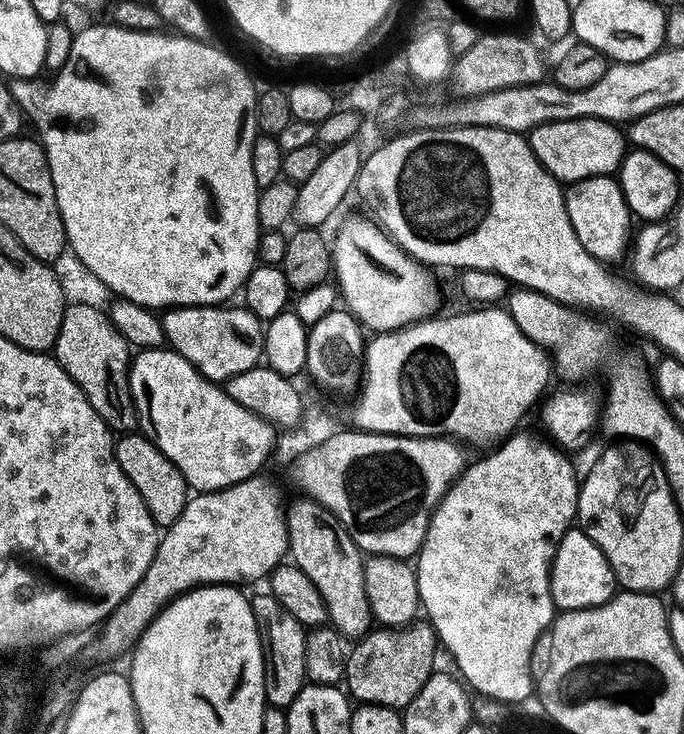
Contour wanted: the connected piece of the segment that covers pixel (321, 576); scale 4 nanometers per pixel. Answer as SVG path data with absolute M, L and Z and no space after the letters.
M303 498L287 509L288 550L291 563L310 578L316 595L328 607L331 627L344 638L363 638L374 628L370 600L366 592L365 553L352 541L352 535L341 526L334 514L327 512L311 498Z

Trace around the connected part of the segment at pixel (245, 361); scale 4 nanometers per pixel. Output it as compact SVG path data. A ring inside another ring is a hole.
M236 306L174 308L162 316L167 347L221 386L238 378L238 374L246 374L246 370L261 367L265 359L265 325L247 307L232 307Z

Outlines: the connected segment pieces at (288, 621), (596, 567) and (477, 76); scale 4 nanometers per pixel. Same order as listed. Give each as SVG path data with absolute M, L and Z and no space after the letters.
M264 592L258 597L254 596L251 601L259 626L260 641L263 642L267 700L271 707L286 710L293 704L294 699L298 698L298 694L308 682L305 668L308 632L298 622L299 617L285 610L271 593Z
M573 530L560 544L556 561L552 564L552 601L561 613L581 612L608 604L618 594L616 575L602 550L585 532Z
M486 34L468 52L455 61L452 80L465 97L479 97L521 86L535 86L545 81L546 64L539 48L516 34Z

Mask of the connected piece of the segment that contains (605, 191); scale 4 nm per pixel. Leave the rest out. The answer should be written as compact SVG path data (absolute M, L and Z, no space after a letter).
M595 176L592 180L571 185L567 189L566 199L574 234L578 234L578 242L582 242L584 249L600 258L604 258L608 252L612 260L620 260L623 256L625 259L634 236L634 215L628 208L619 179Z

